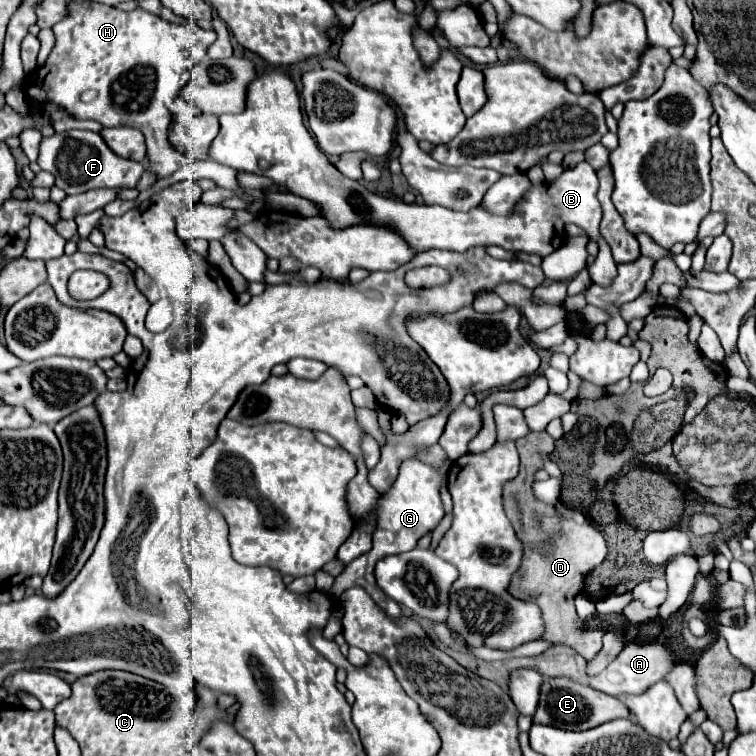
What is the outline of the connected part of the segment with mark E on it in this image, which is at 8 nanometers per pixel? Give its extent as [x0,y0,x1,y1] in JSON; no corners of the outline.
[532,678,630,730]

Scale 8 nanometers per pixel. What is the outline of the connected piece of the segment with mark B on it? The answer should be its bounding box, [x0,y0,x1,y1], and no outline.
[208,70,617,284]

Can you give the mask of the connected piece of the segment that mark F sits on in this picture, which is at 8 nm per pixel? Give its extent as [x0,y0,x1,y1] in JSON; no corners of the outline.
[38,130,144,194]

